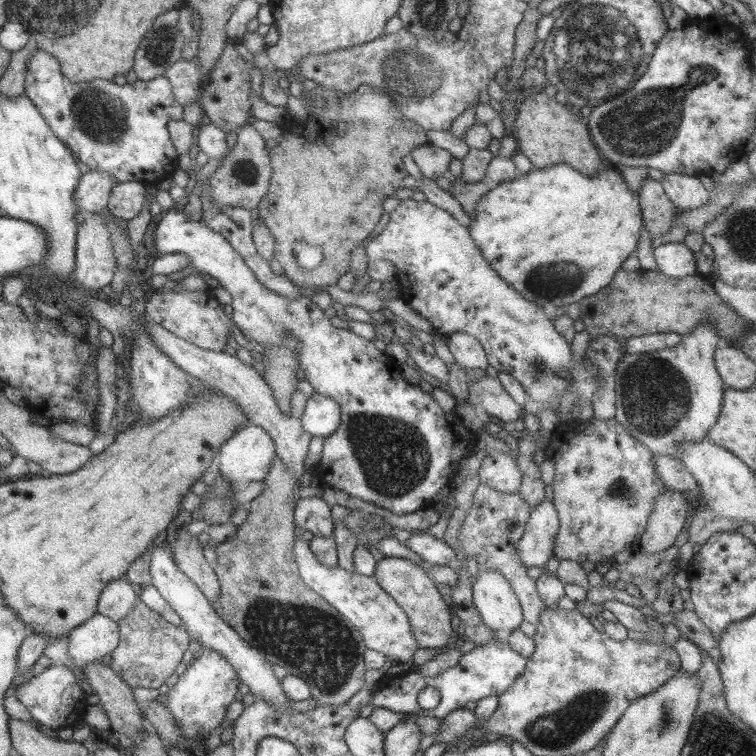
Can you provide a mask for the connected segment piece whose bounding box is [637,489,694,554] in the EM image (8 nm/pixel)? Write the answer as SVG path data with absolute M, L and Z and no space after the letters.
M679 491L661 492L653 500L653 508L649 512L645 533L640 537L637 548L645 554L657 554L671 546L675 537L682 531L694 508L683 499Z

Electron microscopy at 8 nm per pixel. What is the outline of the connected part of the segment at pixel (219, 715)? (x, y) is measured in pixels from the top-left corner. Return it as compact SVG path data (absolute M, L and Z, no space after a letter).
M201 646L197 658L191 660L189 666L178 676L177 682L168 688L165 706L171 716L185 728L187 736L208 734L215 728L224 726L225 711L229 703L235 700L233 696L239 683L235 670L221 654Z

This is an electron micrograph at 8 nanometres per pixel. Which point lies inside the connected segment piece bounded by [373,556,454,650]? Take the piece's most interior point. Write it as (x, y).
(406, 582)

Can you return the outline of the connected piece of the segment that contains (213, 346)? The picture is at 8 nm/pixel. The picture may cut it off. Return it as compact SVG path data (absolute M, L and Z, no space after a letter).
M166 288L153 291L151 298L145 302L144 310L152 322L203 350L221 352L225 348L227 337L232 336L232 321L225 316L223 305L204 291L180 290L178 293L168 293Z

